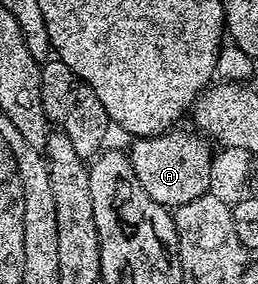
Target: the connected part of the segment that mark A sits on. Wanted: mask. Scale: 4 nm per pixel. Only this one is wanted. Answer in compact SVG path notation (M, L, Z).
M167 131L159 137L139 137L128 149L132 171L140 179L140 187L156 203L167 207L177 207L211 192L212 145L205 136L197 132L178 133Z

